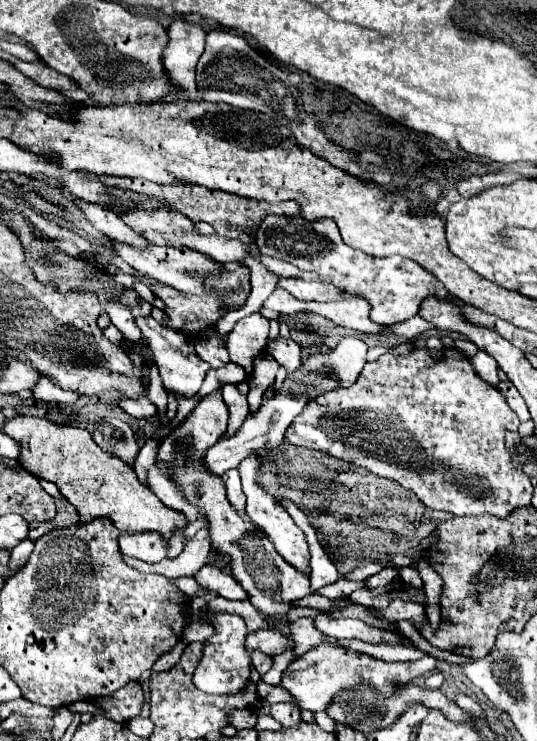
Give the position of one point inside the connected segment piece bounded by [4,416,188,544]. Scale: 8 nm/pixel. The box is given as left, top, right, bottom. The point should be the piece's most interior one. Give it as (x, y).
(99, 485)

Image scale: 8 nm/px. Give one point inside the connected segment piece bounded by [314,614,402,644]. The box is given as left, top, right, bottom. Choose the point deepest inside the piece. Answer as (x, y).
(343, 627)

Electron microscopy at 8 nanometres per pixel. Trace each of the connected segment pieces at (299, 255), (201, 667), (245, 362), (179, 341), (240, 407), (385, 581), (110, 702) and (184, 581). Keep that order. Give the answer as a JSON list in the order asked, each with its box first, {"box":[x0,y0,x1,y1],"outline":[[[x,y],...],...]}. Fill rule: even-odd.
[{"box":[256,216,446,326],"outline":[[[266,216],[256,232],[256,244],[262,254],[274,256],[294,264],[300,270],[316,272],[324,282],[338,286],[340,290],[360,296],[370,302],[370,320],[382,326],[404,322],[418,314],[424,298],[434,296],[444,300],[446,288],[414,260],[404,256],[376,258],[344,244],[334,220],[308,222],[302,216]]]},{"box":[194,614,250,694],"outline":[[[216,614],[214,620],[206,618],[206,622],[214,628],[214,634],[204,642],[202,658],[194,670],[194,684],[202,692],[210,694],[236,694],[250,682],[250,652],[244,646],[244,638],[248,634],[246,624],[240,616],[234,614]]]},{"box":[226,312,270,372],"outline":[[[260,312],[250,314],[236,322],[234,330],[226,336],[226,348],[230,352],[230,360],[240,364],[246,372],[252,372],[254,358],[266,350],[270,320]]]},{"box":[134,316,210,421],"outline":[[[152,316],[148,318],[136,318],[134,320],[136,326],[140,328],[142,332],[142,338],[148,342],[150,350],[152,350],[152,356],[154,356],[154,362],[160,370],[160,378],[162,378],[162,384],[164,384],[164,390],[168,392],[167,403],[167,417],[172,421],[177,410],[175,407],[171,407],[171,404],[176,404],[176,396],[184,396],[184,398],[192,398],[198,394],[202,382],[204,382],[204,376],[206,372],[210,370],[210,364],[204,362],[198,354],[196,354],[196,348],[194,344],[186,338],[186,336],[180,336],[178,332],[172,332],[164,326],[160,326]]]},{"box":[222,384,248,434],"outline":[[[230,384],[222,386],[222,396],[224,396],[224,402],[230,412],[226,434],[232,434],[232,432],[236,432],[236,428],[240,426],[240,422],[244,422],[244,416],[248,414],[248,400],[244,394],[240,394],[240,390],[236,386],[230,386]]]},{"box":[365,568,399,588],"outline":[[[384,568],[379,573],[366,579],[365,588],[378,588],[388,585],[394,579],[399,578],[399,573],[394,568]]]},{"box":[96,682,144,722],"outline":[[[128,682],[126,686],[118,688],[110,696],[96,698],[96,706],[102,710],[102,714],[112,722],[128,722],[136,718],[144,706],[142,686],[140,682]]]},{"box":[173,576,205,597],"outline":[[[182,576],[175,578],[173,581],[181,591],[190,597],[201,597],[204,595],[205,589],[196,582],[193,576]]]}]

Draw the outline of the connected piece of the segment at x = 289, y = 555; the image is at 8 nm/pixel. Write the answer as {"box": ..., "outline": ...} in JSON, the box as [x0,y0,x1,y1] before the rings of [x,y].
{"box":[240,456,310,572],"outline":[[[252,456],[252,460],[244,460],[244,464],[240,464],[240,476],[242,476],[242,484],[244,484],[244,494],[246,494],[246,514],[250,516],[250,520],[262,528],[266,532],[266,536],[272,540],[276,552],[288,562],[292,564],[296,570],[306,572],[308,564],[310,564],[310,552],[308,552],[308,544],[306,544],[306,536],[304,532],[294,524],[294,520],[290,518],[290,514],[276,504],[276,500],[258,484],[258,474],[260,474],[260,460],[256,460],[256,456]]]}

